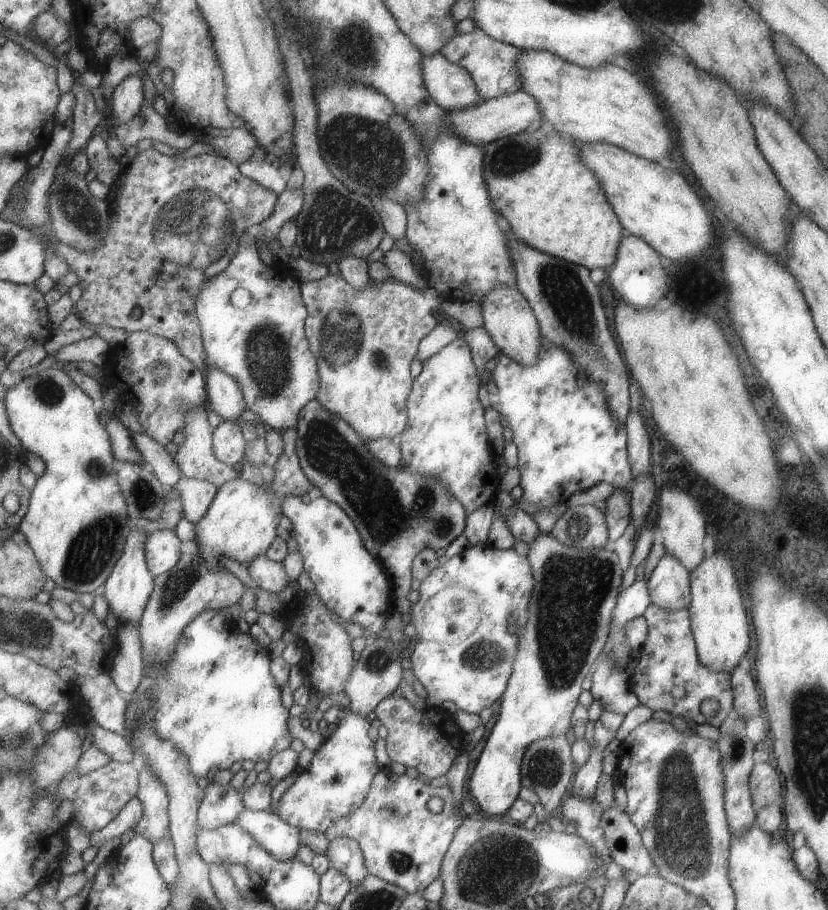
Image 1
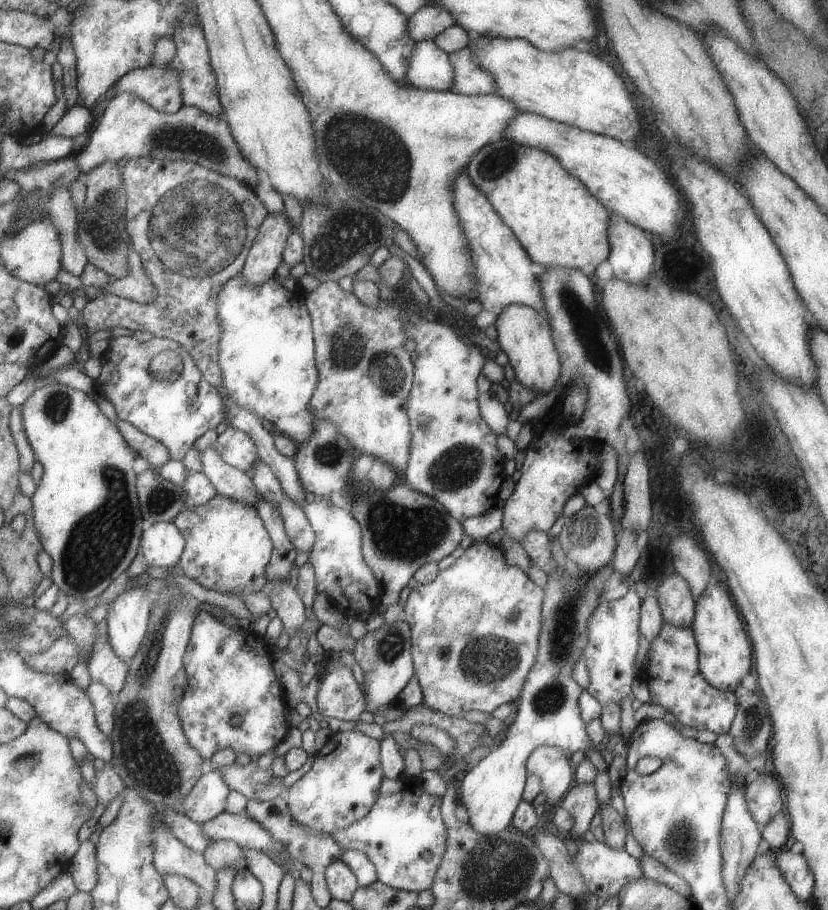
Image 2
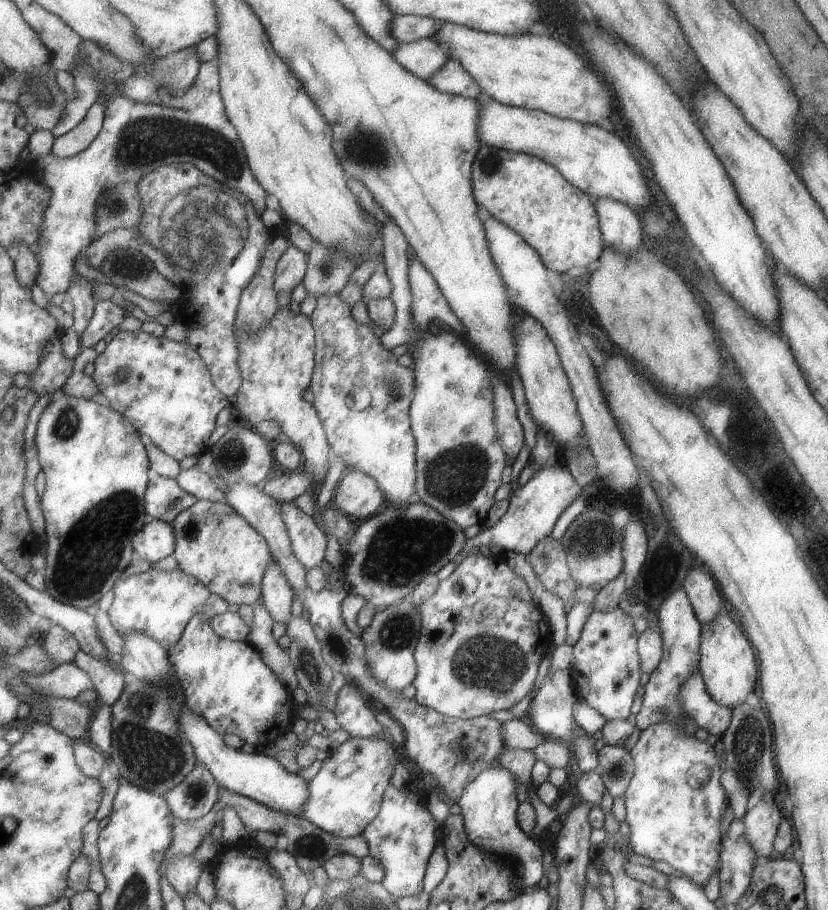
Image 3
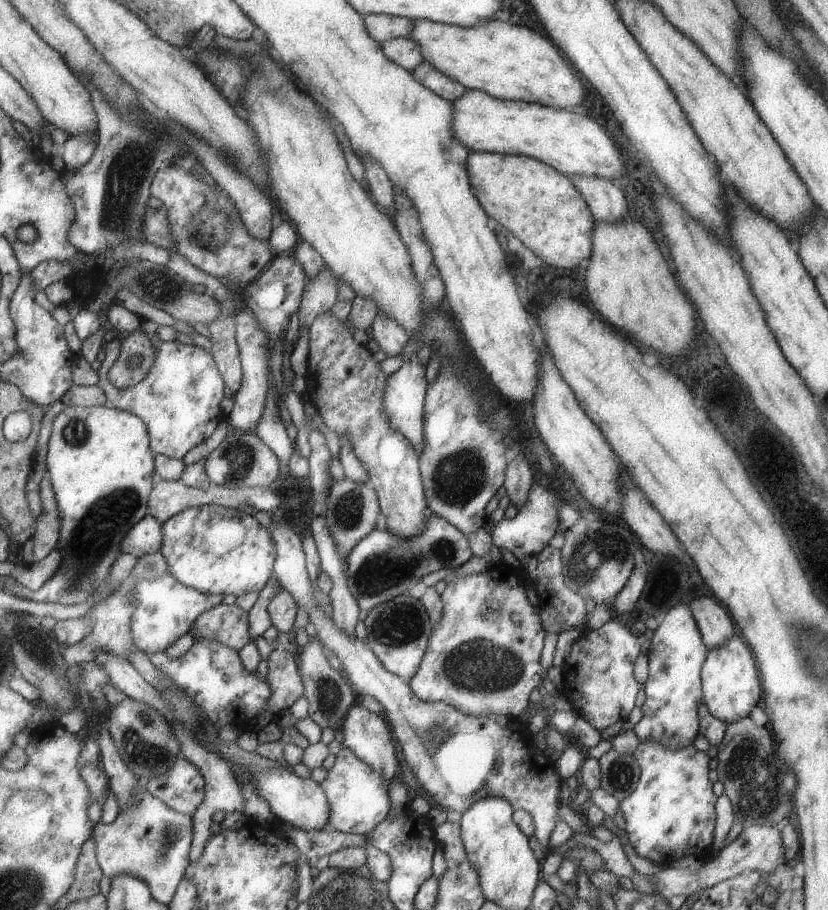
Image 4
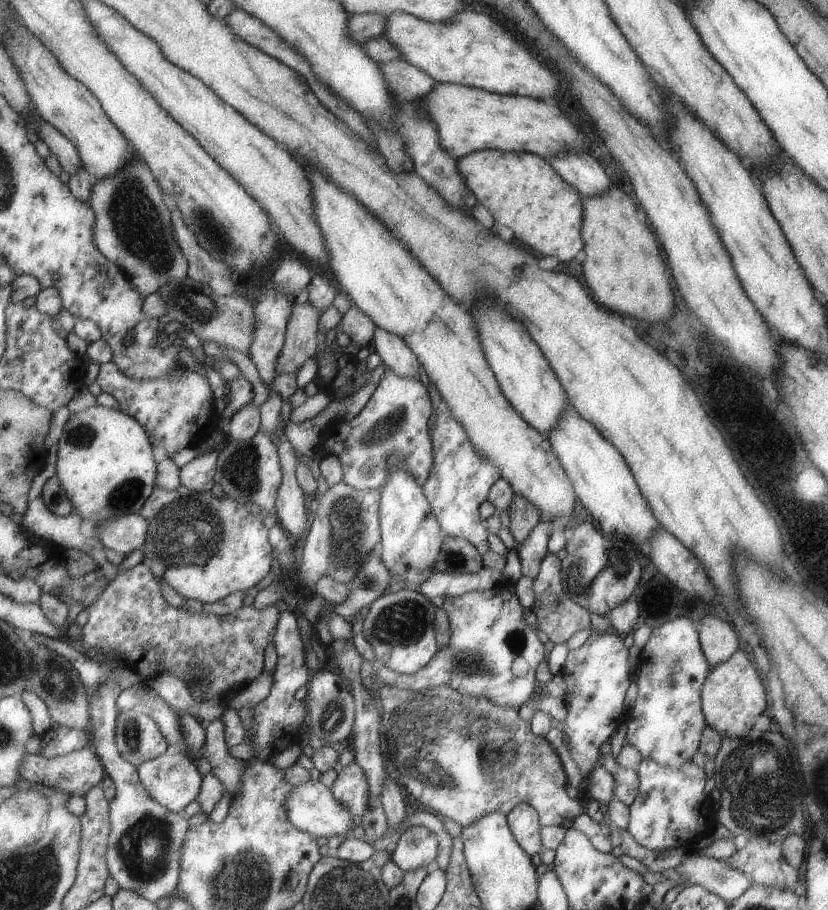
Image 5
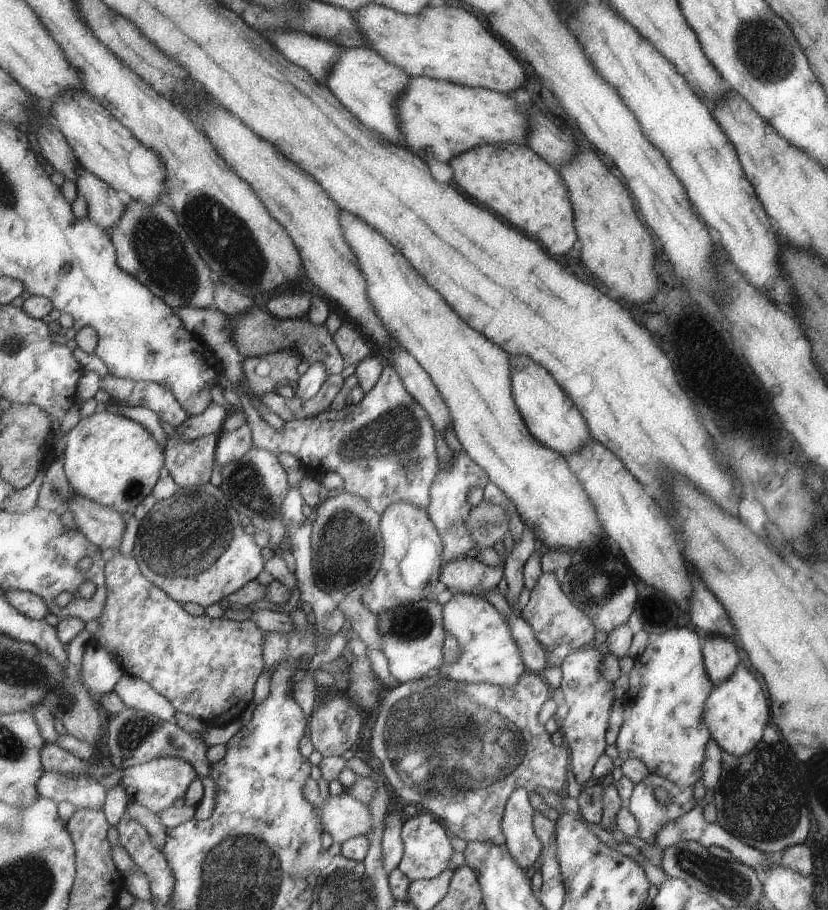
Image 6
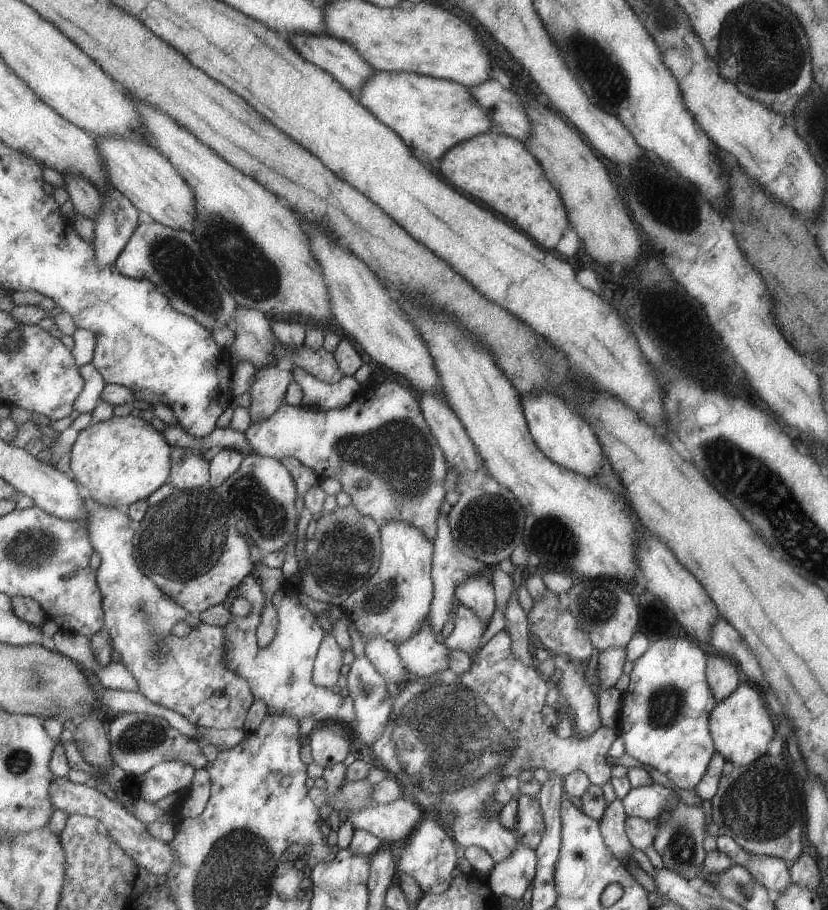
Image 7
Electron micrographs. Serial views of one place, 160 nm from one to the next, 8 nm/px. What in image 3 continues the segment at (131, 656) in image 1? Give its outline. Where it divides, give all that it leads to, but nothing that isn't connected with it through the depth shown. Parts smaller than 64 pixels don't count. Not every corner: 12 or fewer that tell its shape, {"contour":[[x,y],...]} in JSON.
{"contour":[[81,650],[74,663],[89,674],[99,702],[110,707],[130,681],[114,666]]}

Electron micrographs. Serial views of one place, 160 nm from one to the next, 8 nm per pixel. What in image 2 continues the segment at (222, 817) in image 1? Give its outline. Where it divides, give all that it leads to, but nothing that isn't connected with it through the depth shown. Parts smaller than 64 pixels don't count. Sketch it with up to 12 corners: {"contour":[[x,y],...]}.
{"contour":[[207,771],[185,797],[184,813],[203,824],[226,810],[231,791]]}

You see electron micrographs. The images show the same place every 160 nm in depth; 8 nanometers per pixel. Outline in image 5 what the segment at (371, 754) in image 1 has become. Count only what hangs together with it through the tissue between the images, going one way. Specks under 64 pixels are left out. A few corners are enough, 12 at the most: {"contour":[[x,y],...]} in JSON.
{"contour":[[345,766],[333,792],[361,828],[368,810],[370,784],[364,768]]}

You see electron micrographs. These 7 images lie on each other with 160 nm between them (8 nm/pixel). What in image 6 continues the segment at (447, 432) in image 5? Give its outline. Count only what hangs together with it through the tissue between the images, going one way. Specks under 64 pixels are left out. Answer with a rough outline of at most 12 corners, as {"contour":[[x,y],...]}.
{"contour":[[465,451],[436,472],[426,508],[442,564],[472,553],[467,492],[488,476]]}

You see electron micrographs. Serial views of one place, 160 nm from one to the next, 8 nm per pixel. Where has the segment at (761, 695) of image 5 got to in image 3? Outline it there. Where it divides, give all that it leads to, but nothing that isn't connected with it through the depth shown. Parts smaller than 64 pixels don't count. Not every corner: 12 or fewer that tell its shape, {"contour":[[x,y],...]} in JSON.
{"contour":[[735,617],[700,625],[698,671],[732,710],[755,688],[752,644]]}

